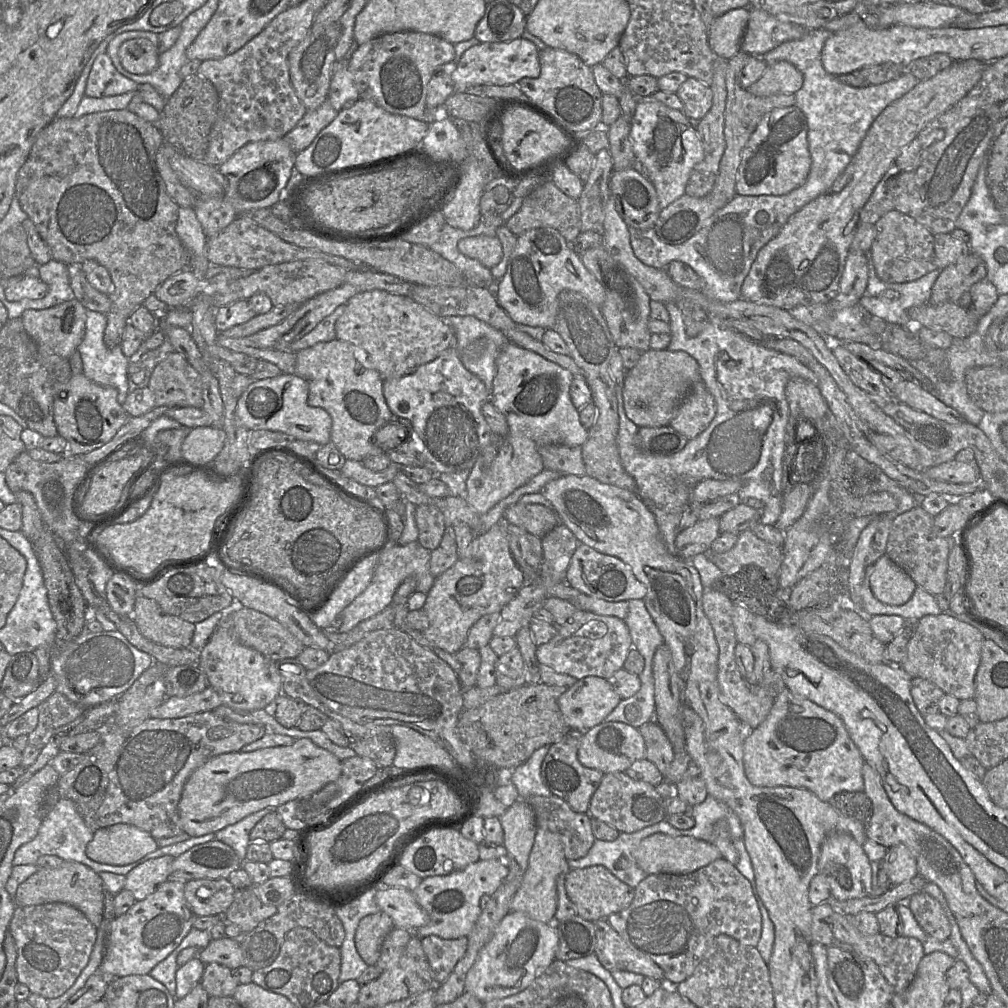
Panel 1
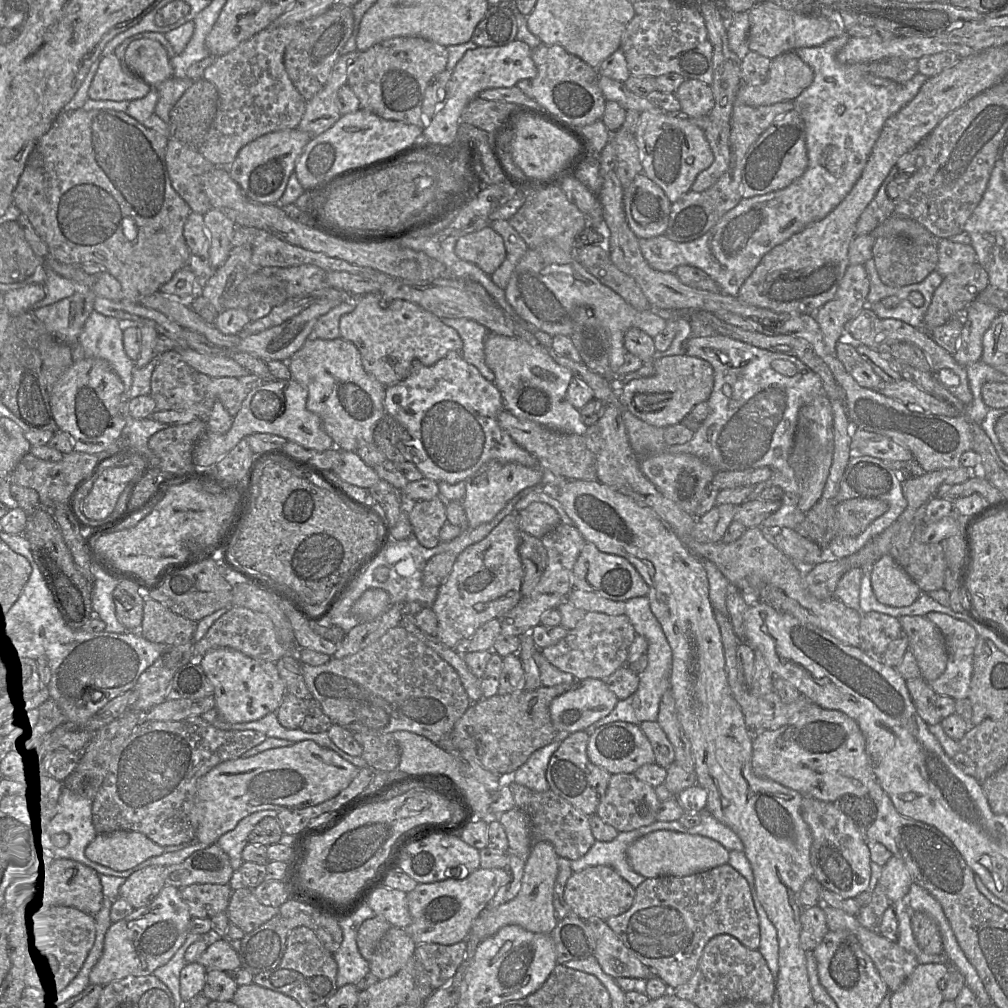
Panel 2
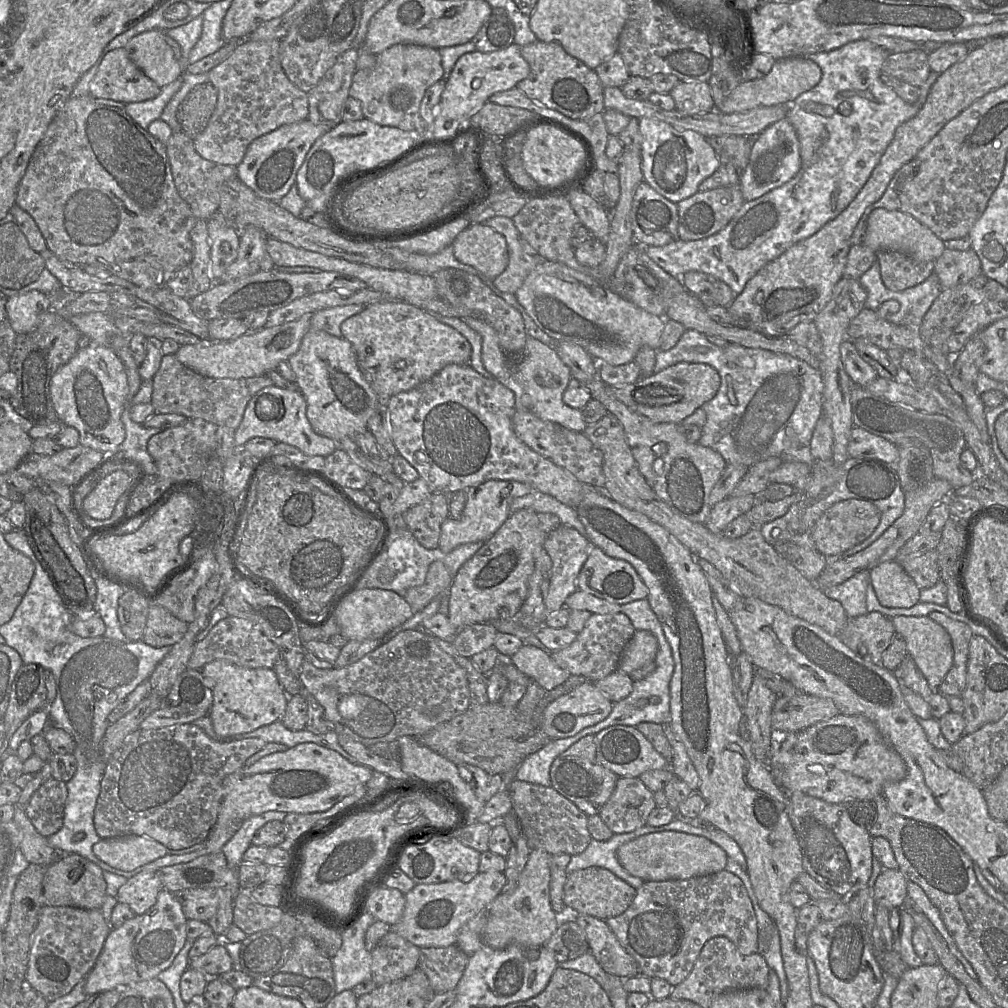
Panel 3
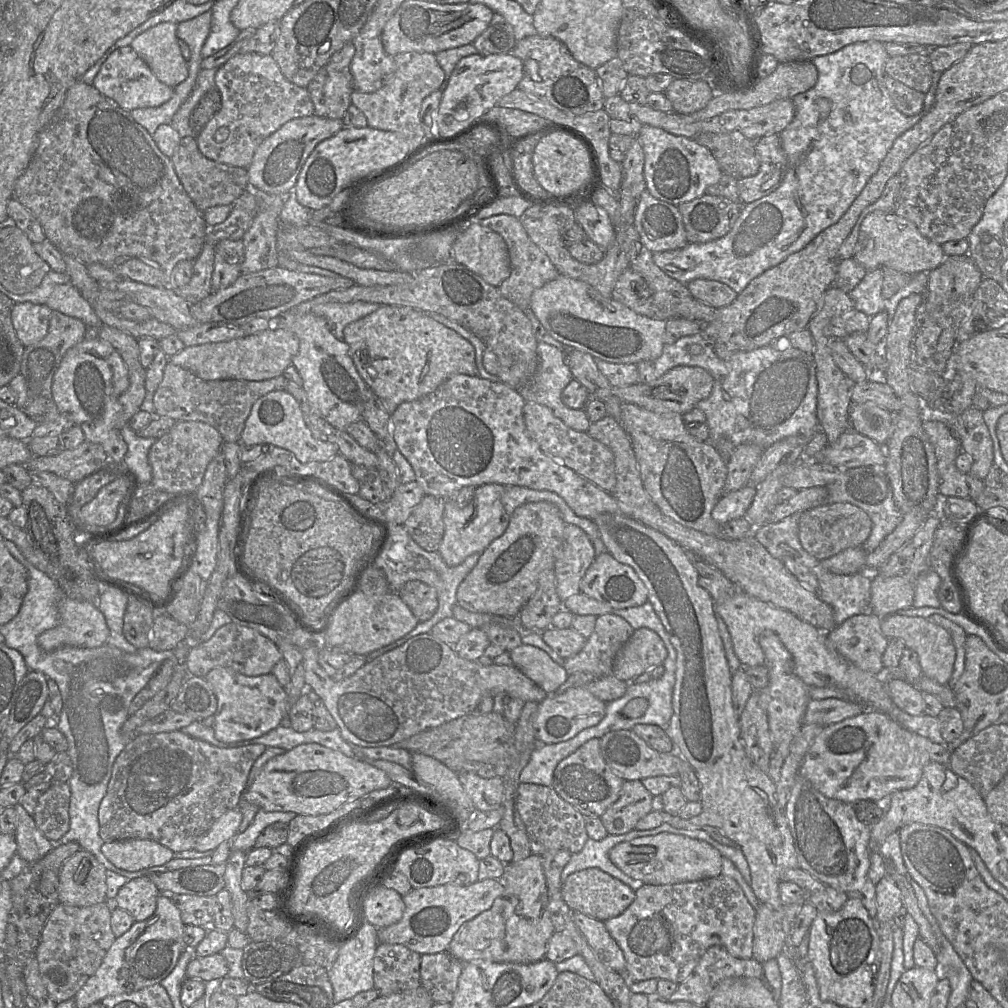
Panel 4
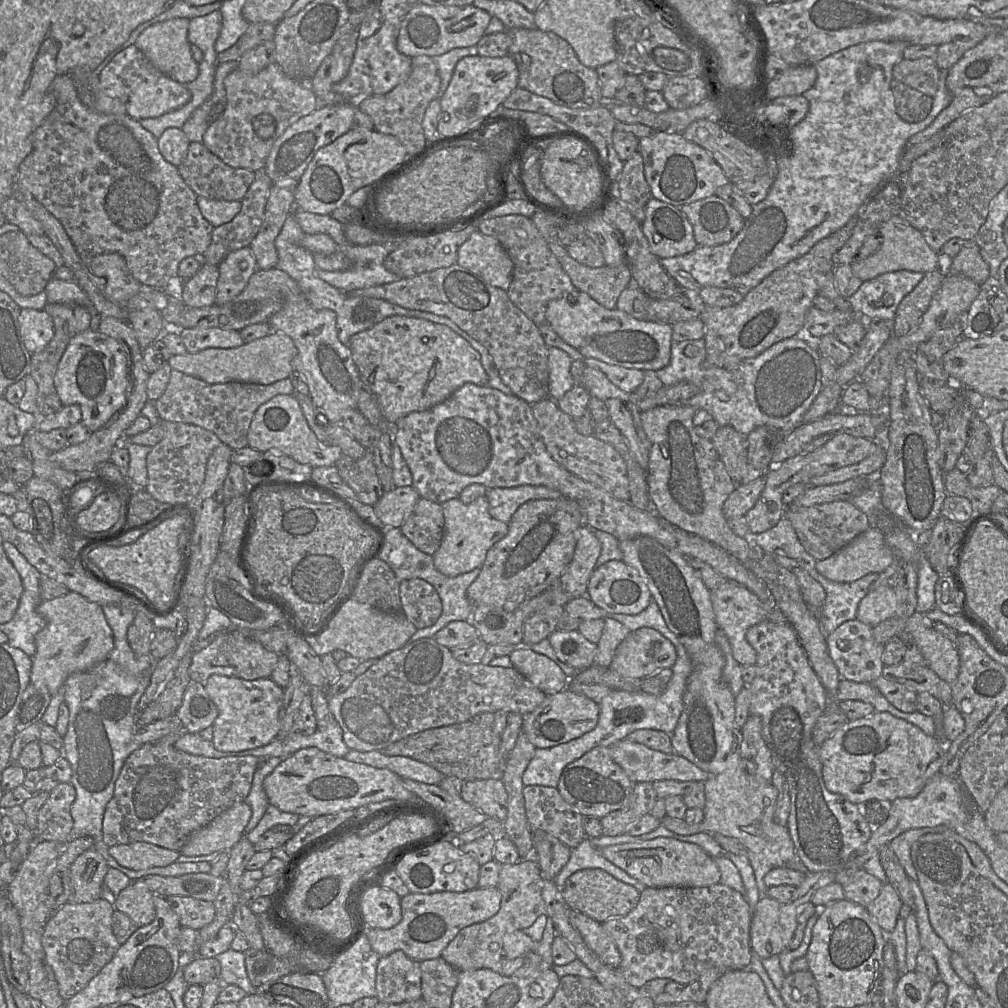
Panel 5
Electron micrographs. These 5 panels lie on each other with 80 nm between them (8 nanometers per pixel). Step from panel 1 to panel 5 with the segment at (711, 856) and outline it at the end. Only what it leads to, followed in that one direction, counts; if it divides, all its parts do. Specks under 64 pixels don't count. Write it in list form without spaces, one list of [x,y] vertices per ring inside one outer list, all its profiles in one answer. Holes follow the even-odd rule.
[[[658,837],[652,840],[611,845],[601,849],[602,855],[647,887],[706,887],[720,882],[720,870],[700,846],[675,838]]]

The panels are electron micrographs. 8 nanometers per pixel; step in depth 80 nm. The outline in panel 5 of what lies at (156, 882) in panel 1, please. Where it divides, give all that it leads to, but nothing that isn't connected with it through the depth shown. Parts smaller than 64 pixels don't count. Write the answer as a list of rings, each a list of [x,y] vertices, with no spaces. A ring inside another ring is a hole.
[[[132,881],[116,896],[114,908],[129,916],[137,927],[142,927],[155,918],[154,896],[145,884]]]

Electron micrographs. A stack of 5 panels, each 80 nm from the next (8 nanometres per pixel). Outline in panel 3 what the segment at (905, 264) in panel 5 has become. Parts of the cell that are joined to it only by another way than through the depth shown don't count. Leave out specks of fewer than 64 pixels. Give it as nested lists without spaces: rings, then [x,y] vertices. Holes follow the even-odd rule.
[[[883,208],[875,209],[868,216],[862,243],[874,252],[900,251],[919,262],[936,261],[946,249],[945,242],[913,216],[899,210],[888,211]]]

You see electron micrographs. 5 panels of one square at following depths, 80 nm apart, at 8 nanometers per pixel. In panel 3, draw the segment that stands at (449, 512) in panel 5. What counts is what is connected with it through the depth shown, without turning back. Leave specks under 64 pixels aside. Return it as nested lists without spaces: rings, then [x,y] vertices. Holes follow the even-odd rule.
[[[488,480],[477,486],[473,486],[466,489],[467,502],[462,518],[460,520],[454,520],[448,517],[442,523],[440,540],[439,540],[440,550],[444,553],[449,553],[462,544],[473,543],[473,542],[486,542],[496,533],[496,531],[503,525],[503,523],[510,516],[511,502],[515,498],[525,496],[530,492],[532,492],[533,490],[534,489],[526,483],[517,481],[506,481],[506,480]]]

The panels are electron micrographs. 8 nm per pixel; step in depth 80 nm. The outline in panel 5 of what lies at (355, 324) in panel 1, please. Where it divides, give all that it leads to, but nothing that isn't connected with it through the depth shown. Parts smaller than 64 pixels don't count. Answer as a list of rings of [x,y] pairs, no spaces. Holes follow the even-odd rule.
[[[400,315],[388,317],[372,328],[353,335],[349,347],[362,382],[376,397],[388,425],[395,425],[412,412],[434,407],[466,383],[488,385],[488,376],[481,364],[480,354],[469,342],[446,325],[426,319]]]

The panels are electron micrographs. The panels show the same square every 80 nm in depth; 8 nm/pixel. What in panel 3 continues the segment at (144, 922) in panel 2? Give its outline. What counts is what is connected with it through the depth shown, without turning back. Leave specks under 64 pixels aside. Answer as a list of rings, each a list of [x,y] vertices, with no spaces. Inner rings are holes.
[[[162,889],[155,905],[145,914],[135,915],[118,928],[112,928],[92,970],[85,978],[87,996],[118,986],[157,978],[174,961],[187,941],[187,918],[174,894]]]

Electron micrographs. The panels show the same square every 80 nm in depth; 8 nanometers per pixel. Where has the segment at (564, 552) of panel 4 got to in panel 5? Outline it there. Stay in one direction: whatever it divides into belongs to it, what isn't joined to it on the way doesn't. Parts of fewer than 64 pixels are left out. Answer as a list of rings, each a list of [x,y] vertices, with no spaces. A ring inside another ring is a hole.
[[[591,526],[579,527],[573,559],[558,580],[569,595],[578,597],[587,594],[587,585],[600,553],[601,543]]]

